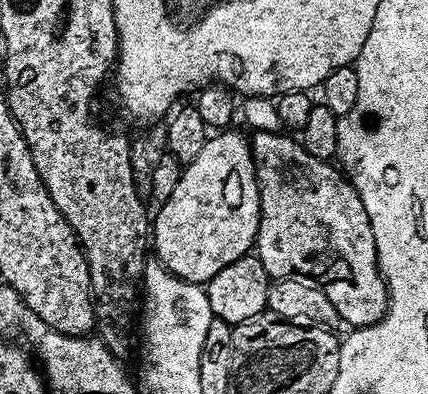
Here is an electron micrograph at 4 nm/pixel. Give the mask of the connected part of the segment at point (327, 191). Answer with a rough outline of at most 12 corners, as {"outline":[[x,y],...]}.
{"outline":[[285,132],[252,135],[270,279],[342,323],[390,304],[353,183]]}

